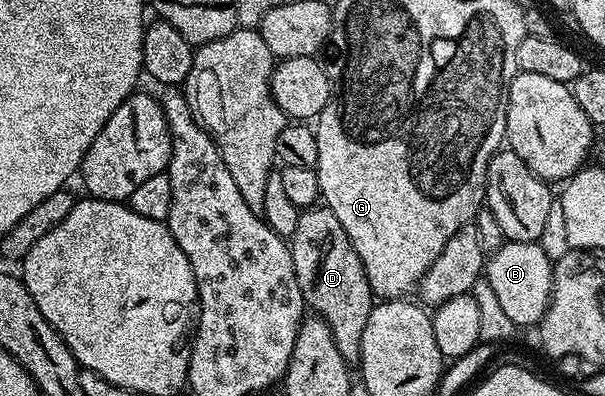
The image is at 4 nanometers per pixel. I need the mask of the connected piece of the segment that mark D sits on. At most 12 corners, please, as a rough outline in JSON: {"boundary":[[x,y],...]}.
{"boundary":[[327,207],[290,238],[304,304],[349,363],[374,304],[362,259]]}

